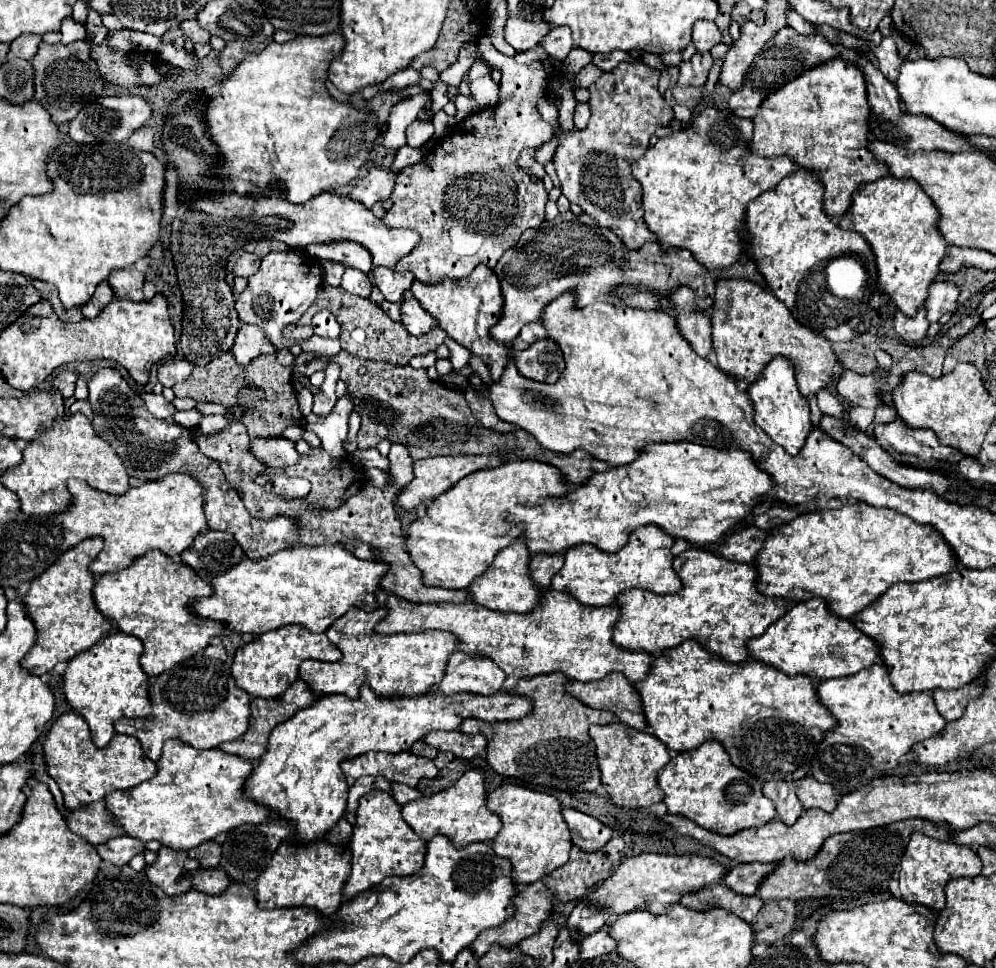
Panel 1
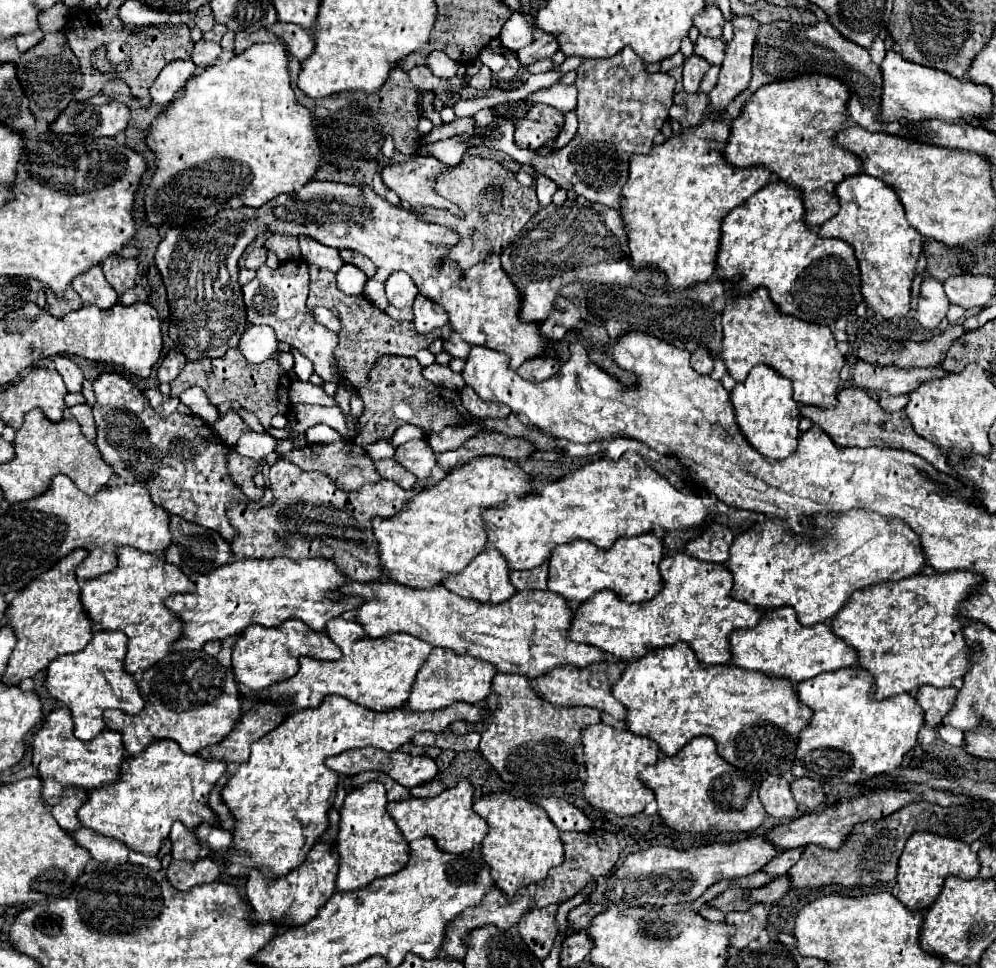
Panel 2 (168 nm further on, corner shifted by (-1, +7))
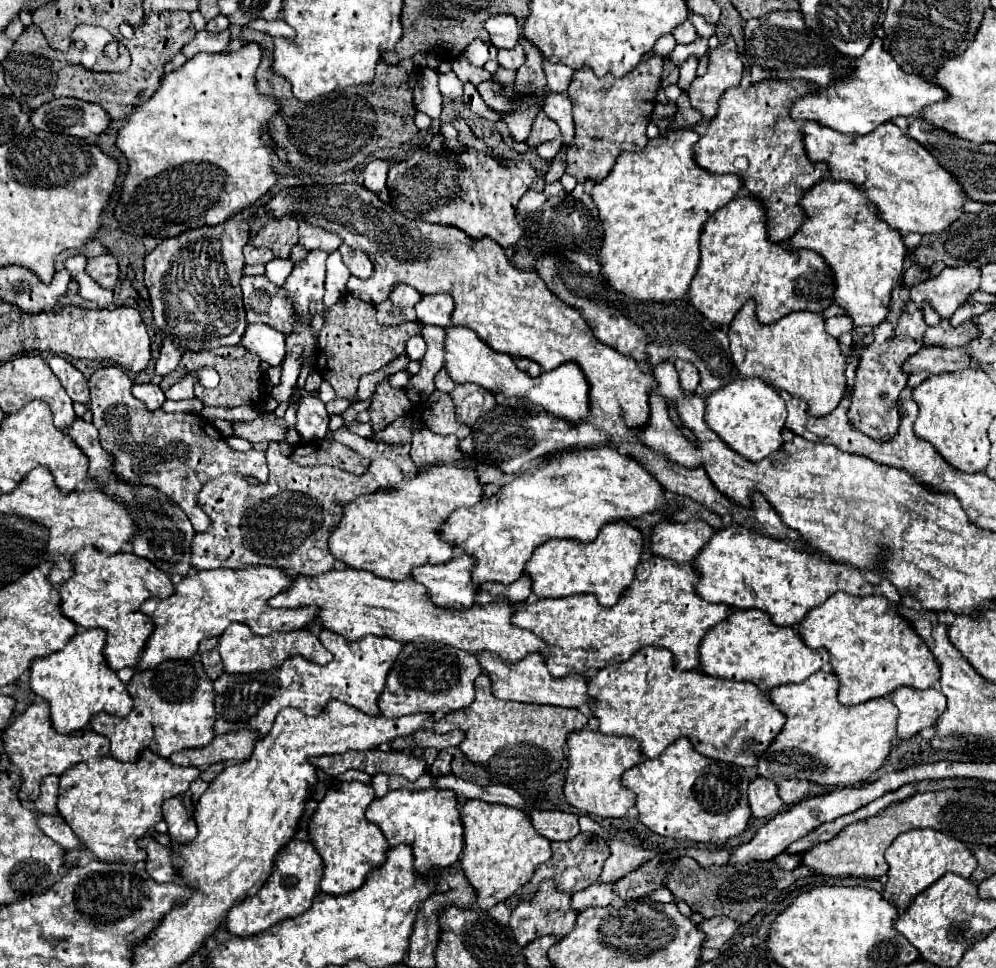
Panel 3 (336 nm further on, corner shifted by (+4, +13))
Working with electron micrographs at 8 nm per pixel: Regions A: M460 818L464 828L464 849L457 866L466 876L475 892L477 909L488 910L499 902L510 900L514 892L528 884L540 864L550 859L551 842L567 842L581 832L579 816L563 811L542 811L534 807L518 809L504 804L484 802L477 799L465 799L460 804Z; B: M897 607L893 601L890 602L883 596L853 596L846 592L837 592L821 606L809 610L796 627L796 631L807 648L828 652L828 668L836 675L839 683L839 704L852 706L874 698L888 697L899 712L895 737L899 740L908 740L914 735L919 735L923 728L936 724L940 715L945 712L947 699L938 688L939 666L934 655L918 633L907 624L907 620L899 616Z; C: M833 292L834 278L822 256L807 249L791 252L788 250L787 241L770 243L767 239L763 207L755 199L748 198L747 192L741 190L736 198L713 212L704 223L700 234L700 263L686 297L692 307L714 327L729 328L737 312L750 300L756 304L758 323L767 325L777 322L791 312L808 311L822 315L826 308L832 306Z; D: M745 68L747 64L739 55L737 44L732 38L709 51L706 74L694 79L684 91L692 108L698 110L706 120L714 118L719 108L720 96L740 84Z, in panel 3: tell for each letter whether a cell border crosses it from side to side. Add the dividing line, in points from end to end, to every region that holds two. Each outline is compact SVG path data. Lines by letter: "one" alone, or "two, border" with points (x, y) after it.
A: two, border (523, 809), (522, 811), (529, 818), (531, 825), (551, 841)
B: two, border (937, 686), (926, 688), (901, 686), (886, 696)
C: one
D: one

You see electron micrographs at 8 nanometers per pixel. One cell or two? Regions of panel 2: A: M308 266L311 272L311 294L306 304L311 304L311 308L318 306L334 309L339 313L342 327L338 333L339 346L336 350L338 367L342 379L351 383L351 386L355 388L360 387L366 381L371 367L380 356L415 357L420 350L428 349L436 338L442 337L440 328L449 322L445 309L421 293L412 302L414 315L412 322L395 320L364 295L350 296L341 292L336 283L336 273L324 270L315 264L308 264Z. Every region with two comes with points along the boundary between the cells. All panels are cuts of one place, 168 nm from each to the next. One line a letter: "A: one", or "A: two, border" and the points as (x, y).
A: two, border (411, 323), (414, 325), (414, 330), (417, 333), (426, 333), (436, 328), (439, 329)

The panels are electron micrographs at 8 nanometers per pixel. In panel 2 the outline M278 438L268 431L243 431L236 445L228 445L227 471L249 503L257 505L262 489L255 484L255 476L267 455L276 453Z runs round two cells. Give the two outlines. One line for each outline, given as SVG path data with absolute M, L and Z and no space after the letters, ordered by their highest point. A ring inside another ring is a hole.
M256 430L243 431L236 443L238 454L249 457L261 467L267 455L276 453L278 438L268 433L268 431L258 432Z
M228 445L227 471L229 477L243 492L249 503L257 505L262 497L262 489L255 484L255 476L258 474L260 466L255 460L238 454L236 445Z

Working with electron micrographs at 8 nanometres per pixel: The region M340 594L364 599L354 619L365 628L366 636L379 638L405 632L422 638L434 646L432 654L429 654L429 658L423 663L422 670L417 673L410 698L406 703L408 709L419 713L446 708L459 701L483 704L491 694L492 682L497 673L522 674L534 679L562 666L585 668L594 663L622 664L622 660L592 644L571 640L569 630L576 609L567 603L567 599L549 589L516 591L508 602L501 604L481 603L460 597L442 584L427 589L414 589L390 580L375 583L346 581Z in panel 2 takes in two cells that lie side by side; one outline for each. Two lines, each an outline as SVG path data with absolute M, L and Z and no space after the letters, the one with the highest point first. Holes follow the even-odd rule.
M346 581L342 595L364 599L355 621L365 628L366 636L379 638L397 632L413 634L434 647L452 650L491 662L498 673L522 674L531 679L555 668L585 668L594 663L621 665L622 660L592 644L571 640L569 630L576 609L567 599L551 590L516 591L508 602L490 604L463 598L442 584L427 589L414 589L393 581Z
M434 647L432 654L429 654L429 658L423 663L422 670L417 673L406 707L419 713L426 713L446 708L459 701L483 704L491 694L492 682L497 673L498 670L491 662Z

